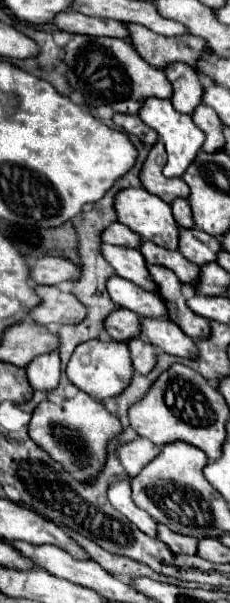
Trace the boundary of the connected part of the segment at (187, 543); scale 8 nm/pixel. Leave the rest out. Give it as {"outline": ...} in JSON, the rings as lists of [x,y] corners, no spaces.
{"outline":[[[159,524],[159,540],[163,540],[175,554],[197,554],[197,540],[195,538],[175,534],[163,524]]]}

